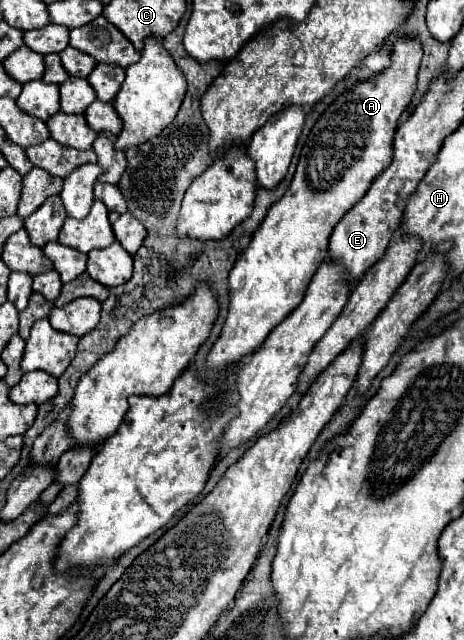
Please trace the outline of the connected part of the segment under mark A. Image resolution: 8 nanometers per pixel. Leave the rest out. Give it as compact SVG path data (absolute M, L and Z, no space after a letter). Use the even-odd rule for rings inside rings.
M399 38L393 44L391 52L391 64L381 74L367 78L363 82L357 82L355 86L347 88L343 94L339 94L333 104L319 116L315 126L311 128L305 146L301 150L301 158L297 164L297 172L291 180L291 186L283 194L281 200L277 200L265 220L261 222L259 230L253 234L247 250L239 256L237 264L233 266L229 274L229 314L223 324L221 336L215 342L215 346L209 352L207 364L213 368L225 368L237 360L241 360L247 354L253 354L267 334L283 322L303 300L305 290L321 266L321 262L327 258L327 246L329 236L335 228L335 224L343 218L347 210L351 210L369 190L371 182L391 164L393 160L393 136L397 130L399 116L407 108L407 104L413 98L413 92L417 88L417 70L423 56L423 48L419 40L415 38Z

